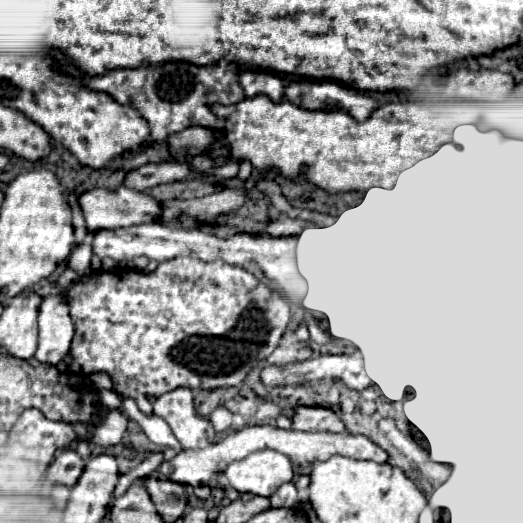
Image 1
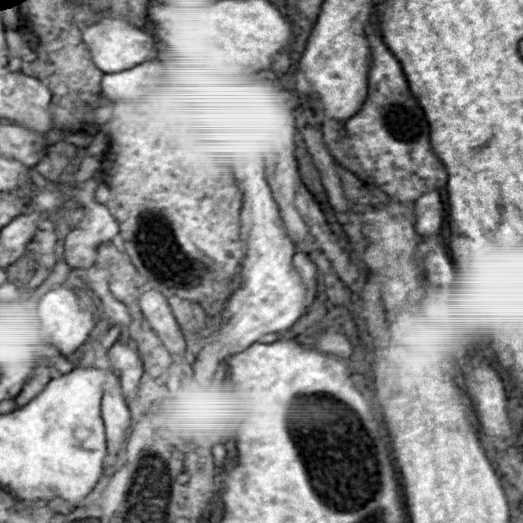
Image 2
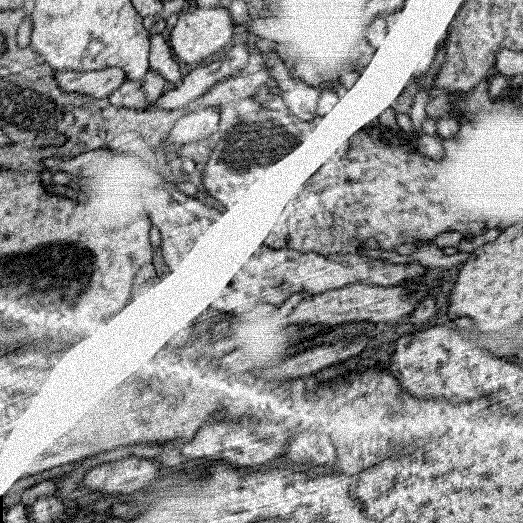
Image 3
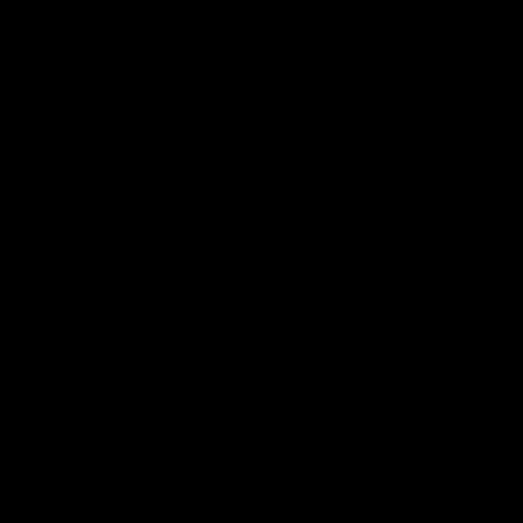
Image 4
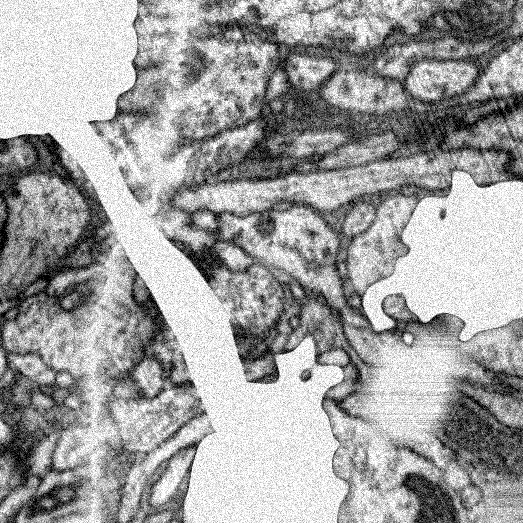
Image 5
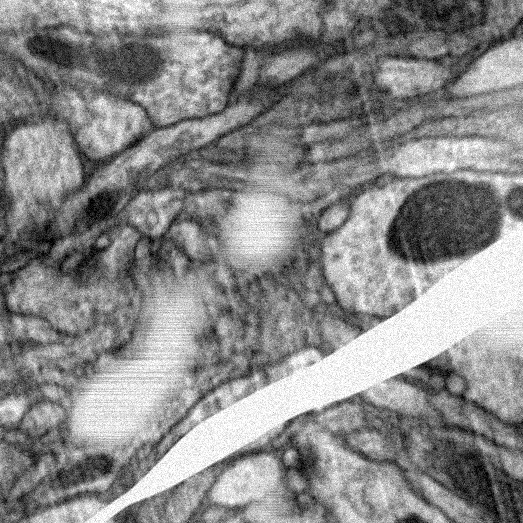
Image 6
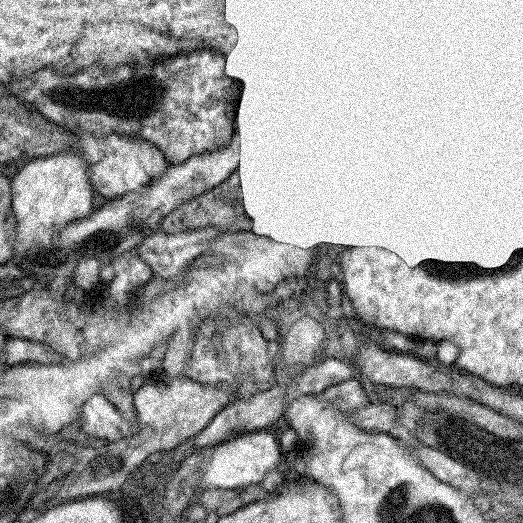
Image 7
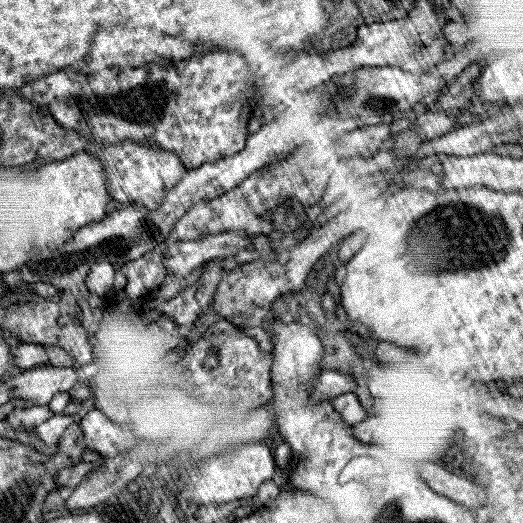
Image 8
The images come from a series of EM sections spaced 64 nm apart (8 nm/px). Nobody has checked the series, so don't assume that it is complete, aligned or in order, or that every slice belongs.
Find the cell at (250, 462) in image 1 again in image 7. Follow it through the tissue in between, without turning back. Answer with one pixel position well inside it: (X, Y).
(242, 464)

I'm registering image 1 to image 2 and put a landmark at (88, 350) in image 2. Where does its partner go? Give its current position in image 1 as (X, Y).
(293, 454)

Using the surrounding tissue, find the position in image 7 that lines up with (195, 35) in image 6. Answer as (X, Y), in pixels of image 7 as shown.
(197, 57)

